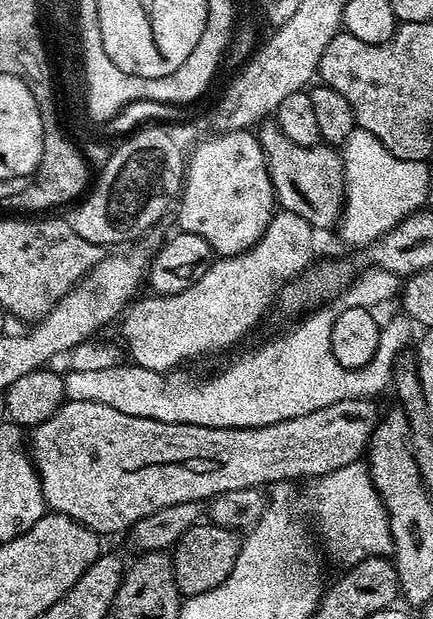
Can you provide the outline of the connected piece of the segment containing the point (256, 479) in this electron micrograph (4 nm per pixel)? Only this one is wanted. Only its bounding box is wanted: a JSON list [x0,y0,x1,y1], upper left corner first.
[30,397,382,536]

